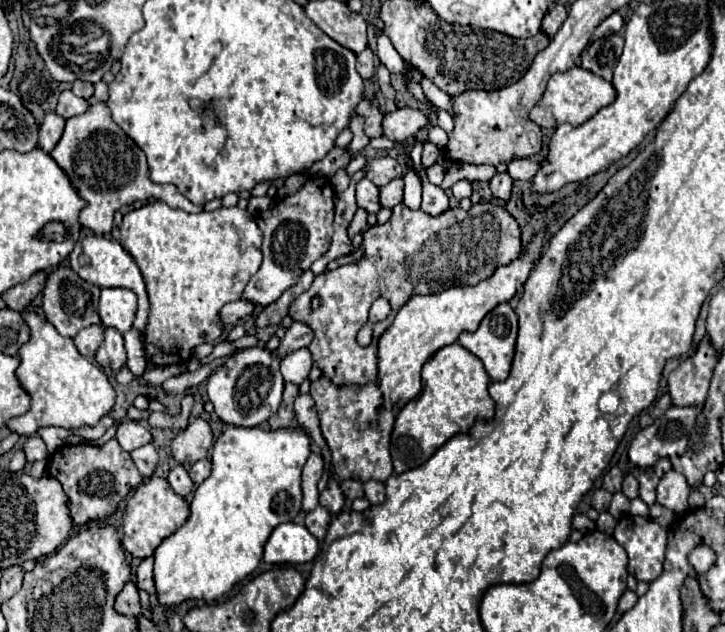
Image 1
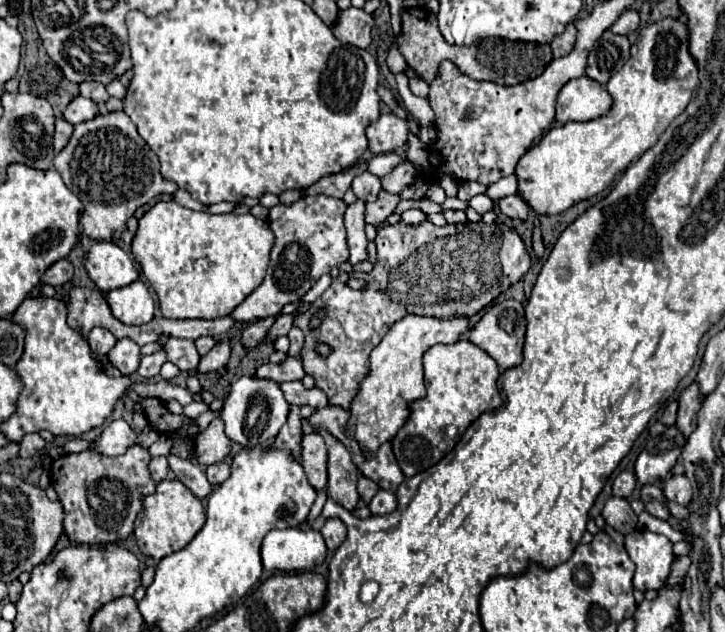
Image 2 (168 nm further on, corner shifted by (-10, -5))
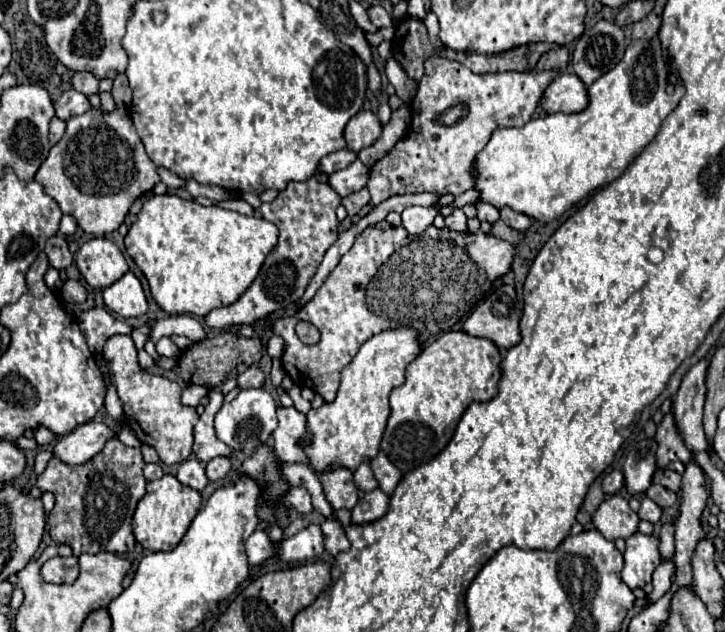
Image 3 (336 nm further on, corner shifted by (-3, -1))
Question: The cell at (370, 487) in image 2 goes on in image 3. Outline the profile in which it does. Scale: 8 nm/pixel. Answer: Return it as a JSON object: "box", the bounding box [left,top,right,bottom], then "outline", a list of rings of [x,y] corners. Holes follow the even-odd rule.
{"box":[353,463,377,493],"outline":[[[361,463],[361,465],[353,471],[353,477],[355,477],[355,485],[357,485],[361,491],[365,491],[365,493],[377,487],[377,481],[375,481],[375,477],[373,477],[373,473],[371,473],[369,463]]]}

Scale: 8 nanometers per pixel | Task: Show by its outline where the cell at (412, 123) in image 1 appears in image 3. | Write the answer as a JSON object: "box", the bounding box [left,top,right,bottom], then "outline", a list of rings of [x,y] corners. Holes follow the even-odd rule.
{"box":[345,111,381,151],"outline":[[[359,111],[345,129],[345,137],[347,137],[347,149],[353,151],[361,151],[363,147],[373,145],[379,137],[381,137],[381,121],[377,117],[377,113],[373,111]]]}

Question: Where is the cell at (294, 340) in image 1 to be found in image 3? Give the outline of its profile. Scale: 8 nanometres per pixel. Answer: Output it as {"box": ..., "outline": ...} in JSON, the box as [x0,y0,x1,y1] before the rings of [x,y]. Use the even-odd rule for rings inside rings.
{"box":[237,365,265,387],"outline":[[[251,365],[247,367],[243,373],[239,373],[237,377],[237,383],[241,387],[261,387],[261,381],[265,379],[265,373],[257,367],[257,365]]]}

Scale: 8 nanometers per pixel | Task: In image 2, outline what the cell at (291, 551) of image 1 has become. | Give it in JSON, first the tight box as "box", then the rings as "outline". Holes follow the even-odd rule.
{"box":[260,529,326,571],"outline":[[[274,529],[264,537],[260,557],[270,571],[312,571],[326,559],[326,543],[312,529]]]}

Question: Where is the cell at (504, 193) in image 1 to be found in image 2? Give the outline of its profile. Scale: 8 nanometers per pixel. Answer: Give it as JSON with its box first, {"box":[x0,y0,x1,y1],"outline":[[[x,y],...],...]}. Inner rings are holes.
{"box":[498,195,528,221],"outline":[[[510,195],[510,197],[504,197],[498,201],[500,205],[500,211],[512,219],[520,219],[520,221],[526,221],[528,217],[528,205],[522,201],[520,195]]]}

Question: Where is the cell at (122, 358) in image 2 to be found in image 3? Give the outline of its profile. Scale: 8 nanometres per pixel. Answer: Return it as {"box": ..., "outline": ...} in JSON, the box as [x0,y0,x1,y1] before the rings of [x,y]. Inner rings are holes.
{"box":[103,335,199,463],"outline":[[[115,335],[103,347],[103,357],[113,375],[113,385],[117,387],[119,399],[123,403],[125,419],[141,443],[157,449],[163,463],[183,463],[191,455],[193,447],[193,427],[199,419],[195,407],[181,405],[181,387],[165,377],[149,375],[137,363],[137,349],[129,335]]]}

